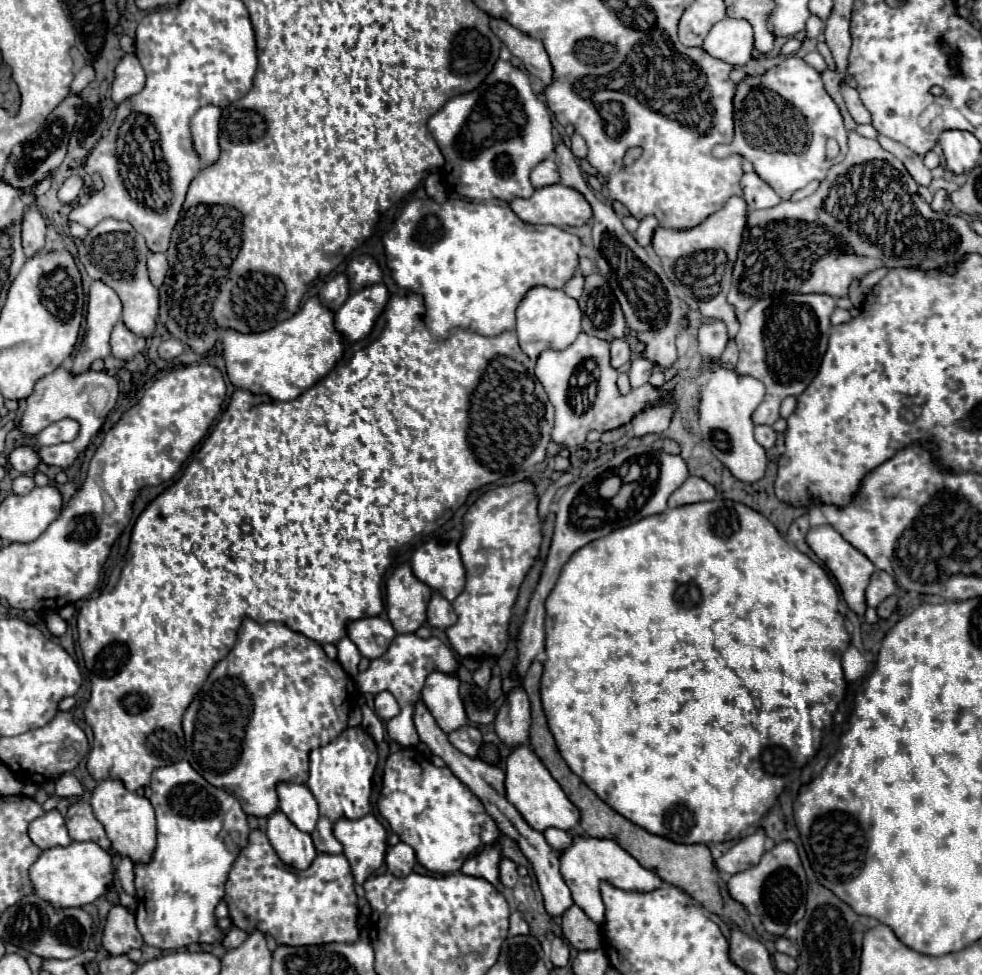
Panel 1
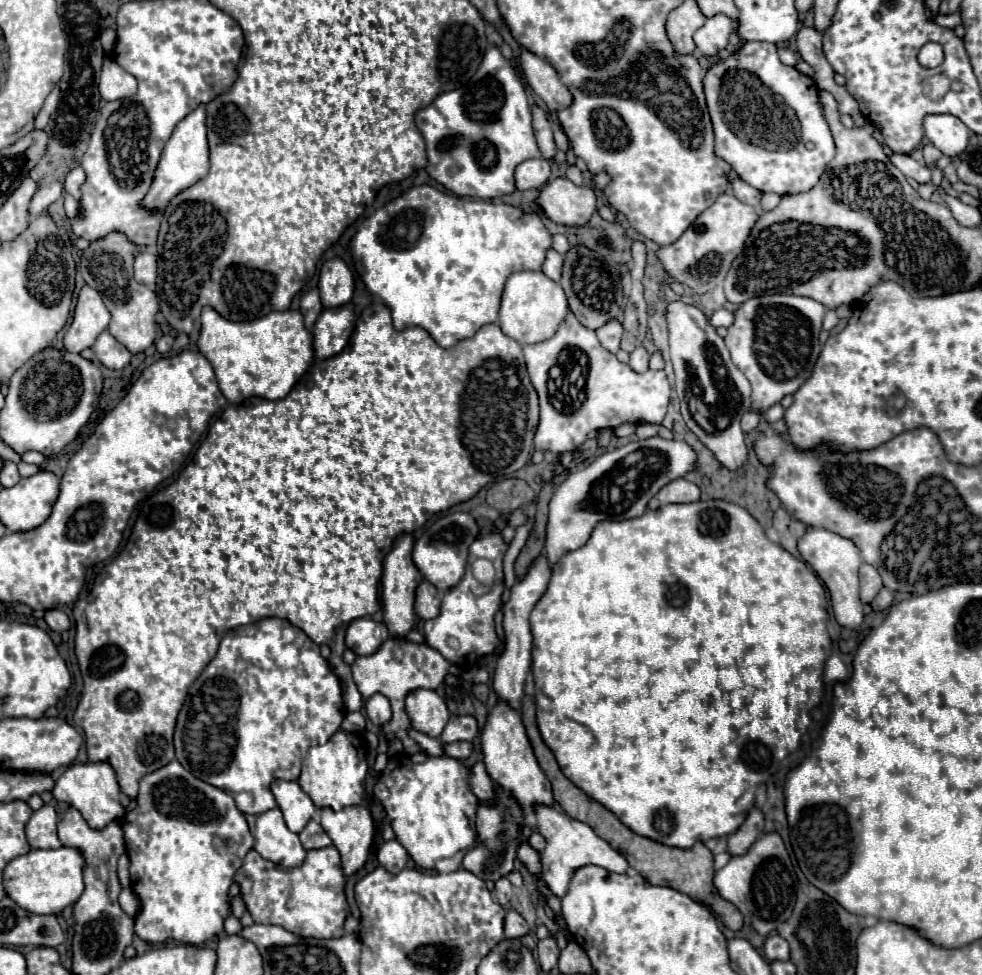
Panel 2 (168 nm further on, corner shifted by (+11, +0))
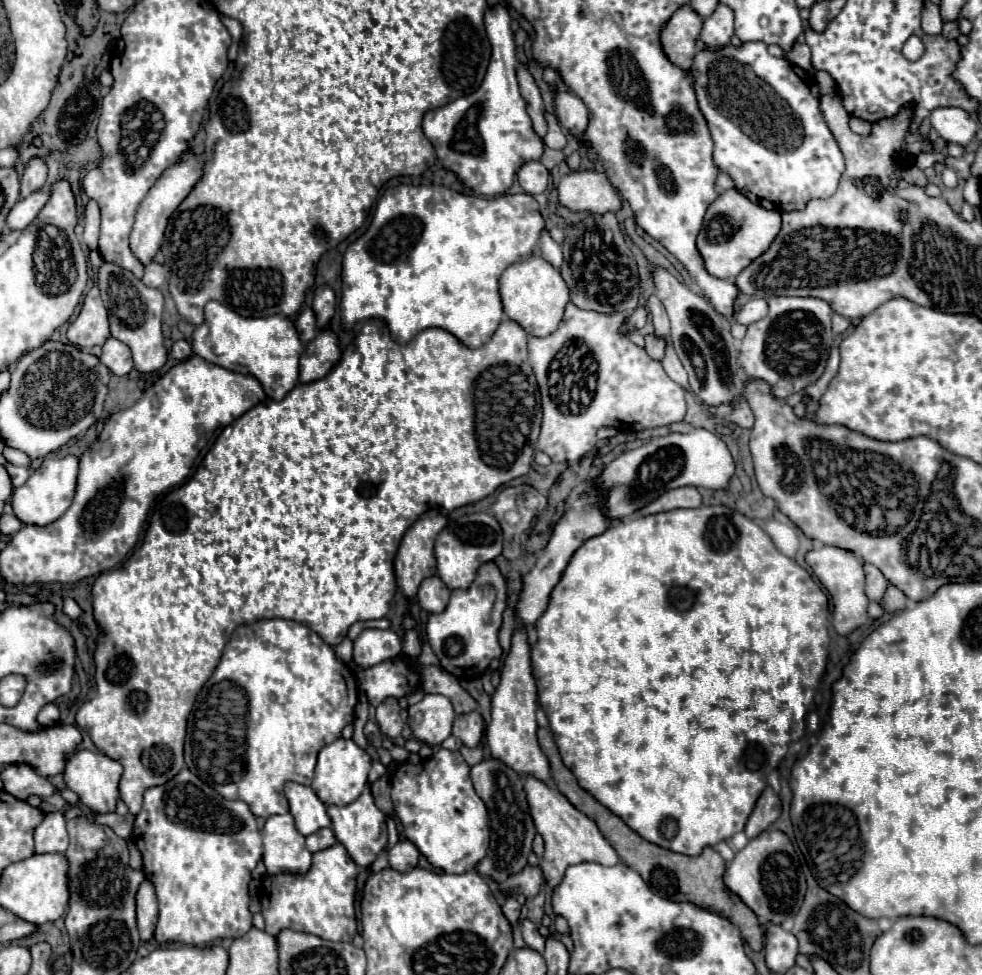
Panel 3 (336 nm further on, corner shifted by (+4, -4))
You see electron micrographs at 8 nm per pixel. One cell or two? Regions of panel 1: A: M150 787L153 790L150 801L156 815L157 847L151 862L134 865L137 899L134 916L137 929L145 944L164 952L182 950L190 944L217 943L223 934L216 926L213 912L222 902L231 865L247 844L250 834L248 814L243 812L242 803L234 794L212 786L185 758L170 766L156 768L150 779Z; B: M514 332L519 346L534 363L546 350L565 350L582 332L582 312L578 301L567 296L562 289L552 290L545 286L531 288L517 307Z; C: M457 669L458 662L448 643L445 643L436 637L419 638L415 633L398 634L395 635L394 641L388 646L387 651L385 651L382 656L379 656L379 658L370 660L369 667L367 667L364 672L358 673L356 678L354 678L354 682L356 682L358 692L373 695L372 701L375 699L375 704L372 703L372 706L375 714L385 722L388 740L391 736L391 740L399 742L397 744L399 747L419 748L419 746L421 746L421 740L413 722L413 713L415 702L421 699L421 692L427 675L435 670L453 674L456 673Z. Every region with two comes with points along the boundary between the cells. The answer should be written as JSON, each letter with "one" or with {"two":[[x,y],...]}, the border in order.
{"A":"one","B":"one","C":{"two":[[372,694],[386,690],[397,702],[398,712],[385,722]]}}

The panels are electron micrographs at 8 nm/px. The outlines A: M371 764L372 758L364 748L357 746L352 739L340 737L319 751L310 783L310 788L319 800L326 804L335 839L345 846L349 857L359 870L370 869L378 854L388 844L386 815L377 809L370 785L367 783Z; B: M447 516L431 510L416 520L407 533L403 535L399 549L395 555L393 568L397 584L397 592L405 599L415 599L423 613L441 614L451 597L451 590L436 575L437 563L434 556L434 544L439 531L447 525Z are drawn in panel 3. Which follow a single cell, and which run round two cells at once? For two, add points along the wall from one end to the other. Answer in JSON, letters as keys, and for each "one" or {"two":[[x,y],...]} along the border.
{"A":{"two":[[367,784],[362,792],[350,803],[341,806],[328,805],[326,807]]},"B":{"two":[[435,575],[430,575],[418,586],[415,598]]}}

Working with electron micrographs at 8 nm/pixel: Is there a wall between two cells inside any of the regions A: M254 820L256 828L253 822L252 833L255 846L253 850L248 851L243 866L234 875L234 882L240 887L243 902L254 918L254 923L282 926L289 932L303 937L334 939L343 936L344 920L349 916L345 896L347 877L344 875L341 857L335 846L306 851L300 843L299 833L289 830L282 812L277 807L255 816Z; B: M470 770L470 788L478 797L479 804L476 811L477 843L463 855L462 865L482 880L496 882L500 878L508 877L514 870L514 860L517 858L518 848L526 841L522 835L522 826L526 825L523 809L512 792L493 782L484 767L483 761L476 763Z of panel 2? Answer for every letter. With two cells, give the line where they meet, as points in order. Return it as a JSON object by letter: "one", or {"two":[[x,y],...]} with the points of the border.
{"A":{"two":[[253,850],[255,849],[265,859],[285,868],[299,865],[307,851]]},"B":{"two":[[493,782],[493,793],[490,801],[479,803]]}}

